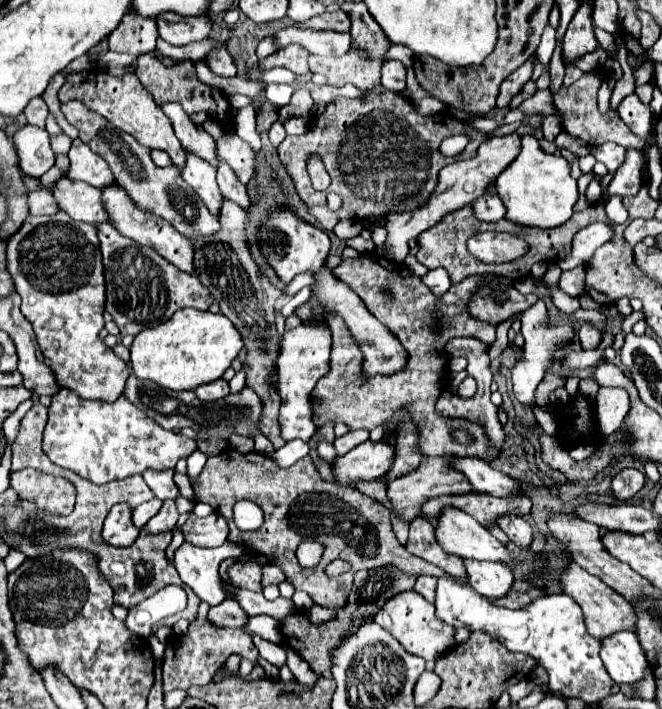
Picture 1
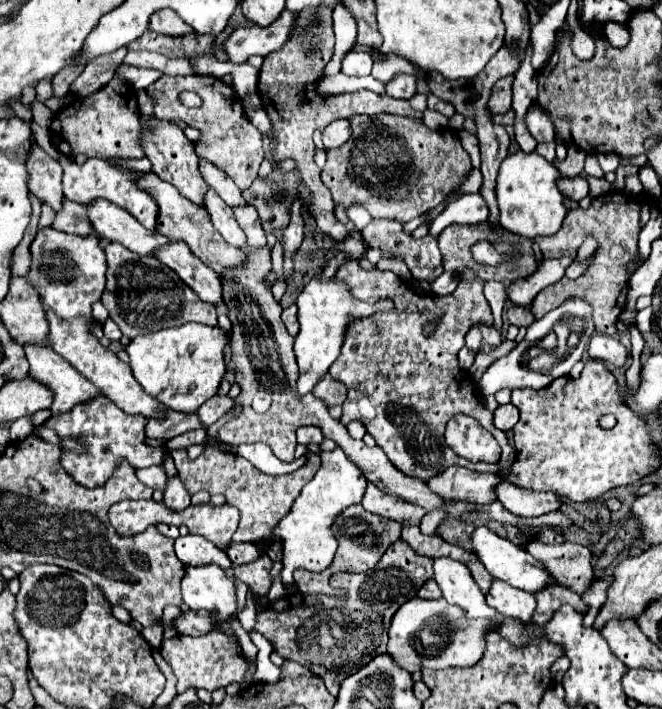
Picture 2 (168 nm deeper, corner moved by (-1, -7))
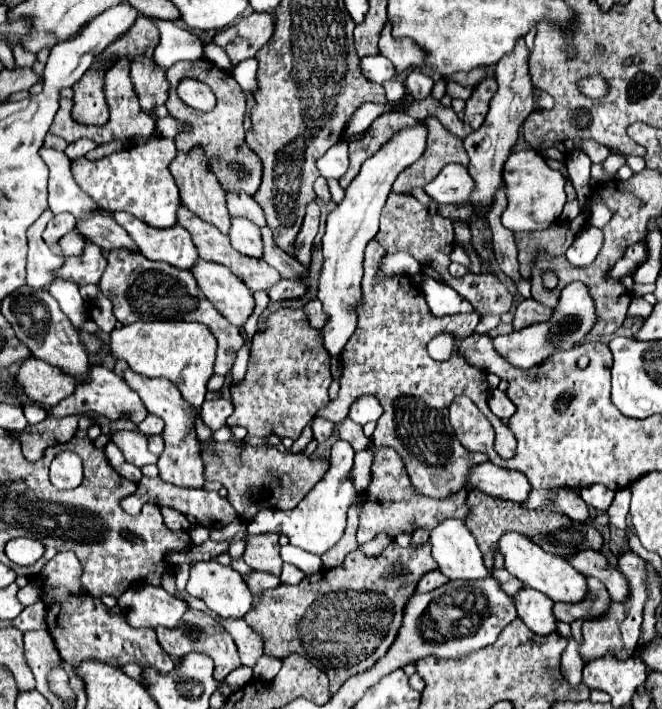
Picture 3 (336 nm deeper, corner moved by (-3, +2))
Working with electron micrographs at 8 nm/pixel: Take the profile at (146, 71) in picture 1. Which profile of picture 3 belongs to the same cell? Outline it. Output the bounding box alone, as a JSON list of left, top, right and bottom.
[166,59,262,195]

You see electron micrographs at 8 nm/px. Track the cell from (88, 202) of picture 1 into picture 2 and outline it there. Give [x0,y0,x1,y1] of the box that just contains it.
[82,200,168,256]

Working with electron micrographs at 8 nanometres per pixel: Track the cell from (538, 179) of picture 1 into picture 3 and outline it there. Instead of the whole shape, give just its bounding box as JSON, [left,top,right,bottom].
[502,149,566,233]

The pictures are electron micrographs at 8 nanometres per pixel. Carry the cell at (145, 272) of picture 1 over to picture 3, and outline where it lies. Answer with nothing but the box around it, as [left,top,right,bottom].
[100,249,244,377]

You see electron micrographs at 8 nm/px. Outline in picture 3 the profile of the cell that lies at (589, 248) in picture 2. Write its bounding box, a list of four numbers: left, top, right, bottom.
[590,181,612,229]

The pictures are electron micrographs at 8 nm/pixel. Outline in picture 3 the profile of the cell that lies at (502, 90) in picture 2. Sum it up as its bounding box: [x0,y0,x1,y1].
[464,79,498,129]

